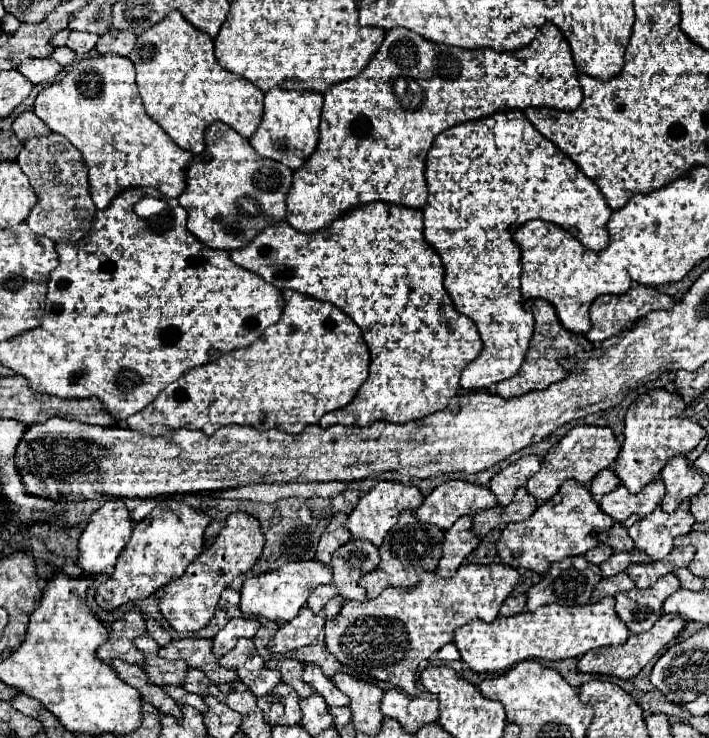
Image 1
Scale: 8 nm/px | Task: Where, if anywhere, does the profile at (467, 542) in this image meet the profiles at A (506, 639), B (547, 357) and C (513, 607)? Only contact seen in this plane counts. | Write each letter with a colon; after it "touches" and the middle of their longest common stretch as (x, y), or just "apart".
A: apart
B: apart
C: apart

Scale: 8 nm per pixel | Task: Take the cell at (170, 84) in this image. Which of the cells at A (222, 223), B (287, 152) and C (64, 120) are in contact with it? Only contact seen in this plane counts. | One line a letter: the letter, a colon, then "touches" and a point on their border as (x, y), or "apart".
A: touches (223, 123)
B: touches (262, 116)
C: touches (143, 104)

